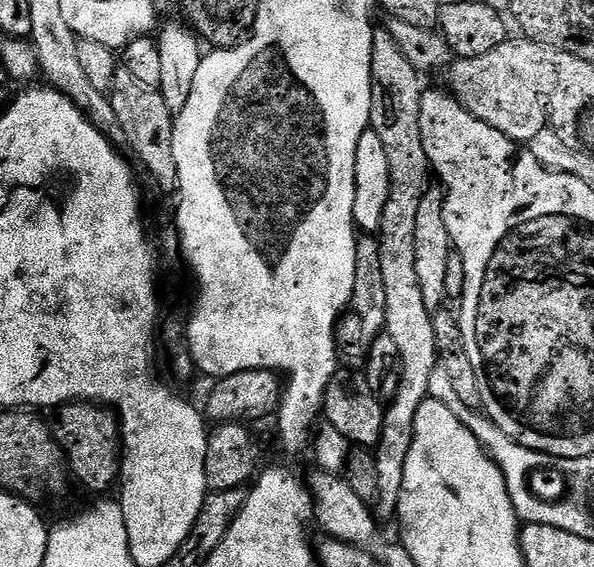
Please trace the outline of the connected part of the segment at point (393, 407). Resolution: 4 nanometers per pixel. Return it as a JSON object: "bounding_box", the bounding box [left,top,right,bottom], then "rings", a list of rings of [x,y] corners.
{"bounding_box":[369,29,439,520],"rings":[[[386,29],[376,30],[371,62],[373,101],[369,130],[377,133],[385,148],[385,158],[389,161],[391,174],[389,201],[385,201],[385,211],[381,213],[377,238],[381,249],[381,274],[385,280],[385,333],[393,337],[397,349],[401,349],[403,362],[399,391],[386,404],[383,413],[383,432],[375,456],[379,478],[377,515],[380,520],[387,519],[390,515],[392,518],[399,510],[405,457],[409,457],[409,445],[413,445],[413,417],[417,417],[417,409],[421,409],[421,405],[429,397],[427,386],[430,375],[439,363],[431,319],[433,313],[425,307],[420,282],[417,281],[414,244],[419,202],[423,200],[423,192],[428,190],[430,183],[427,182],[433,179],[431,162],[425,153],[425,145],[421,145],[421,97],[425,84],[419,79],[422,79],[421,72],[413,69],[409,61],[405,61],[398,45],[391,40],[391,34]]]}

